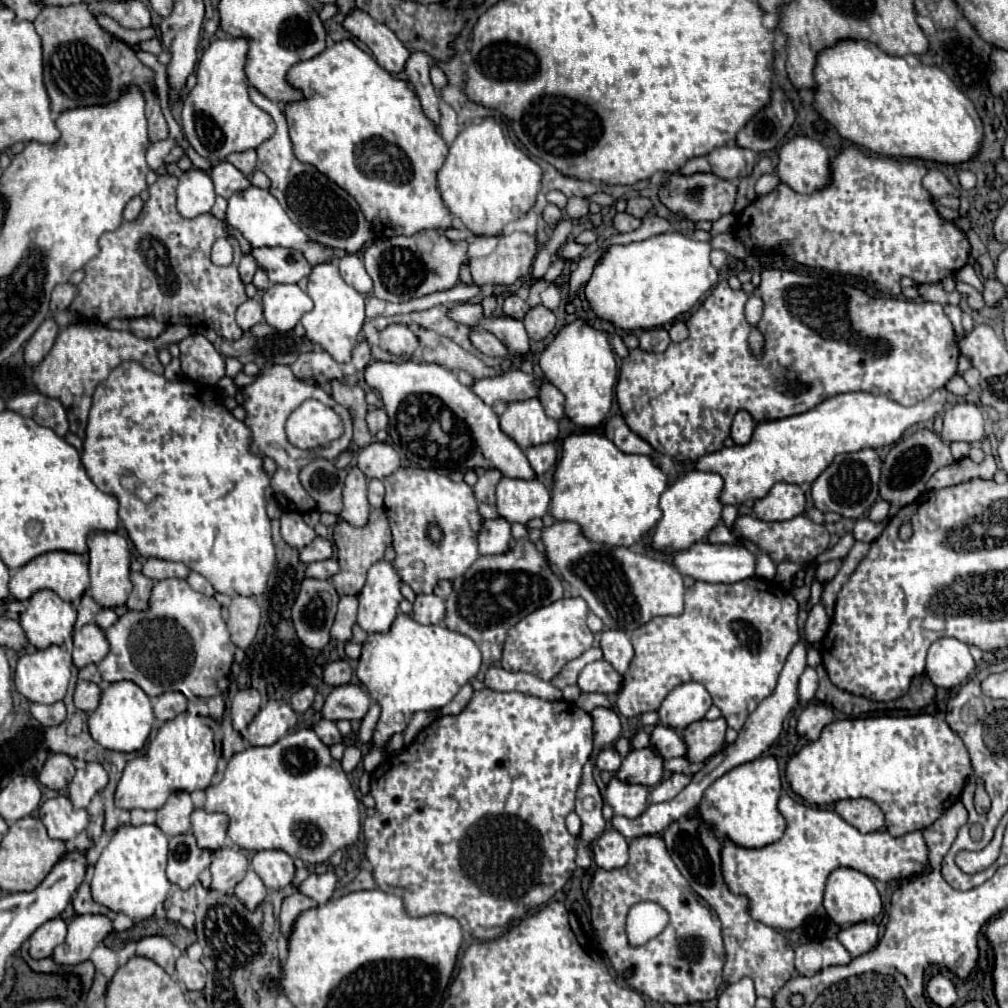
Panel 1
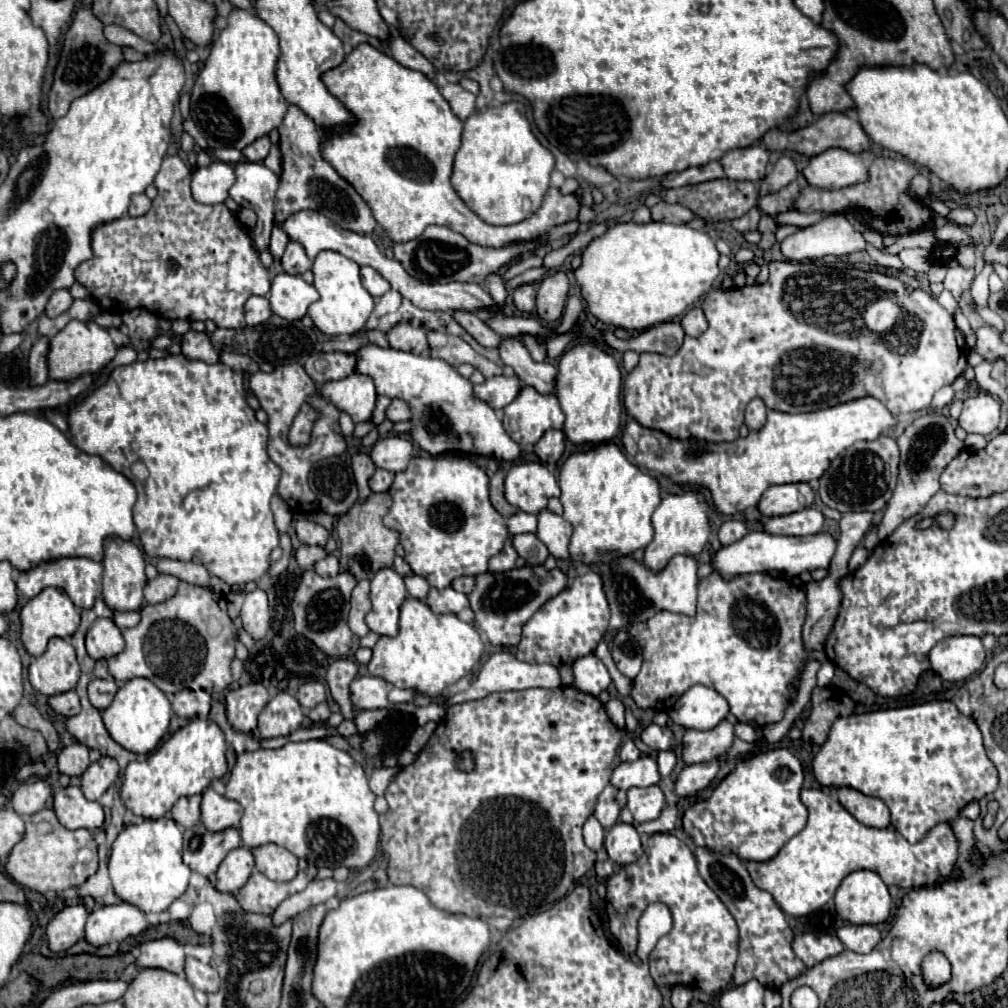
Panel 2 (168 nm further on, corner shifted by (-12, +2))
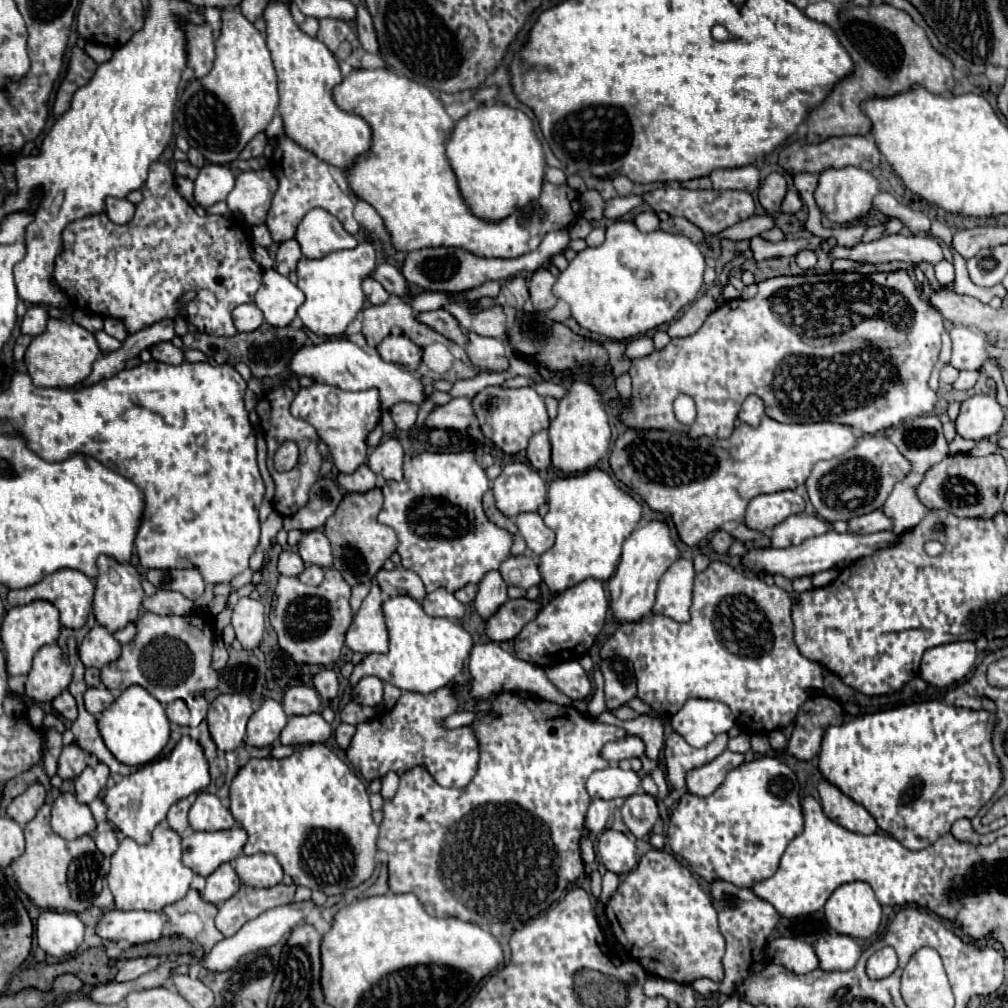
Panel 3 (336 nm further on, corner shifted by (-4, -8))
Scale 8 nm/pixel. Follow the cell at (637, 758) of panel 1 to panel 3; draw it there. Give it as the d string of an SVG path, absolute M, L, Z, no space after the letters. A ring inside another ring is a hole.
M606 767L594 771L586 781L586 791L592 799L616 799L634 795L640 789L640 777L634 771L624 771L620 767Z

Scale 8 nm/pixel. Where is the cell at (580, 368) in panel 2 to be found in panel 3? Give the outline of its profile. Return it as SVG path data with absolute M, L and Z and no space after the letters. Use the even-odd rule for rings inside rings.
M574 383L570 393L558 403L558 415L550 423L550 445L552 445L552 465L564 475L584 473L606 455L610 445L610 425L604 411L604 401L598 391L588 383Z

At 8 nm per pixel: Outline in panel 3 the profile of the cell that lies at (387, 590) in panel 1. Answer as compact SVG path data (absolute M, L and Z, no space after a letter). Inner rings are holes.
M374 585L368 597L362 601L346 633L346 647L362 655L388 651L388 631L382 615L382 591L378 585Z

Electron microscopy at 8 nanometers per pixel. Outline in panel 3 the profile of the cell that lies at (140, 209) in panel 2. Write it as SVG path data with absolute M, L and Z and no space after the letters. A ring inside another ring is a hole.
M108 197L104 203L106 203L108 219L112 219L112 223L116 223L116 225L124 225L134 217L134 205L128 199Z

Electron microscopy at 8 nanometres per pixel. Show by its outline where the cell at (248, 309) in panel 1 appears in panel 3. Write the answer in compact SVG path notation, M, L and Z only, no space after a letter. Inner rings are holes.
M250 303L250 305L238 305L232 311L232 319L234 319L234 325L236 325L238 331L254 331L264 321L262 311L254 303Z

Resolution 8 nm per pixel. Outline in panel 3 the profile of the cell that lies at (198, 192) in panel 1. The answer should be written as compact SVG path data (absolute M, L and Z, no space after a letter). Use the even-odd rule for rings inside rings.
M204 165L194 181L194 199L208 209L218 201L226 201L228 191L234 187L234 173L228 165Z

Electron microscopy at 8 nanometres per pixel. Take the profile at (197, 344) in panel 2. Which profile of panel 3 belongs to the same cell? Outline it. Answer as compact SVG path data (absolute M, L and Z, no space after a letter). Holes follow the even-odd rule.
M162 341L162 343L152 345L150 353L152 353L152 359L156 359L160 363L168 363L168 365L180 365L184 359L182 349L174 347L170 341Z

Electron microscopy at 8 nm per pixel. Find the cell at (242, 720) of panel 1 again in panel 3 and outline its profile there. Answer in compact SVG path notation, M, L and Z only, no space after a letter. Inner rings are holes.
M242 693L218 695L210 703L206 723L218 751L228 753L242 743L250 715L252 715L252 703Z

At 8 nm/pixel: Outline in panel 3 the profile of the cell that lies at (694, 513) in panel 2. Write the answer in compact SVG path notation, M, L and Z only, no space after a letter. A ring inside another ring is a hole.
M650 521L638 527L622 545L622 557L616 573L608 581L610 607L616 623L638 623L652 613L656 585L662 573L680 557L674 541L670 539L670 529L662 521Z

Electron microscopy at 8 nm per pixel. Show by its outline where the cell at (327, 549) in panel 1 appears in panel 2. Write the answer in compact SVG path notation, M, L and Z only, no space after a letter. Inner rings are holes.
M302 545L298 551L296 551L296 561L300 567L304 569L310 569L316 561L328 557L326 549L324 547L312 547L312 545Z

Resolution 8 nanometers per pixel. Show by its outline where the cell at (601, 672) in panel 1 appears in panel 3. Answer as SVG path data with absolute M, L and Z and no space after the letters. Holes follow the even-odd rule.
M568 661L568 663L558 663L556 667L546 667L544 673L548 675L550 683L556 685L572 701L578 701L590 695L590 679L578 661Z

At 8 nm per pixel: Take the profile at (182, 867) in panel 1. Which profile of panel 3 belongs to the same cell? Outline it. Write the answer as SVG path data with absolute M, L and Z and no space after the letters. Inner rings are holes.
M242 827L214 833L192 833L182 839L184 865L194 873L208 877L218 865L236 859L242 853L248 835Z

